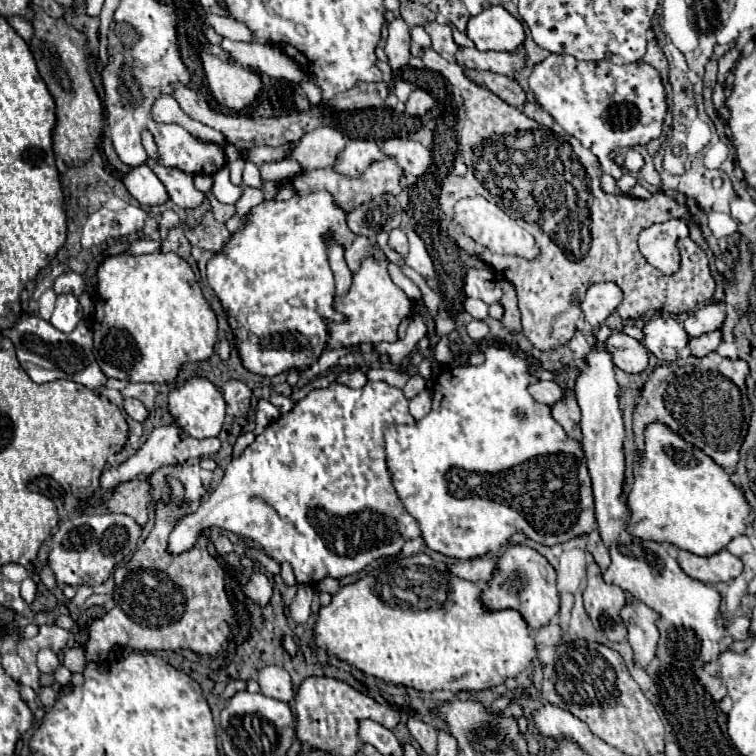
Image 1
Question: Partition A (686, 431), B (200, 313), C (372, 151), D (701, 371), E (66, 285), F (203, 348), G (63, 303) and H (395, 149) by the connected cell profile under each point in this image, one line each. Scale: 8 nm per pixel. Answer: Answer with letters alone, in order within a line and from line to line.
A D
B F
C
E
G
H

